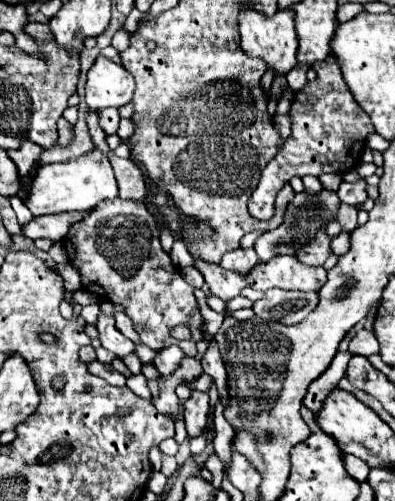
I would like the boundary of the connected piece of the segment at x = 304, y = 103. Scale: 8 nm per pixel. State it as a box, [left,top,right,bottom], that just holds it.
[249,57,373,219]

